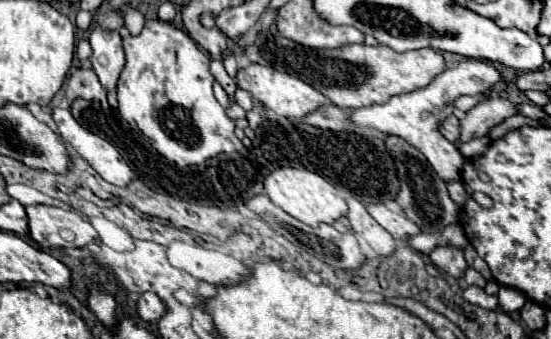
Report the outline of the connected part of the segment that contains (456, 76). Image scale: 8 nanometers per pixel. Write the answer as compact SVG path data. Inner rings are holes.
M445 55L447 57L445 60L449 60L452 66L446 67L443 73L437 75L427 87L411 91L407 95L401 95L401 97L391 97L385 105L371 105L371 107L355 109L349 113L349 117L357 127L369 127L369 129L377 129L381 133L391 133L391 135L403 137L405 141L415 145L429 159L435 173L443 181L451 183L451 181L459 181L465 157L459 153L457 145L449 143L439 133L439 123L453 113L453 101L457 97L483 93L489 87L493 87L501 79L501 75L493 65L485 63L485 60L466 58L459 65L455 65L453 64L454 57Z

